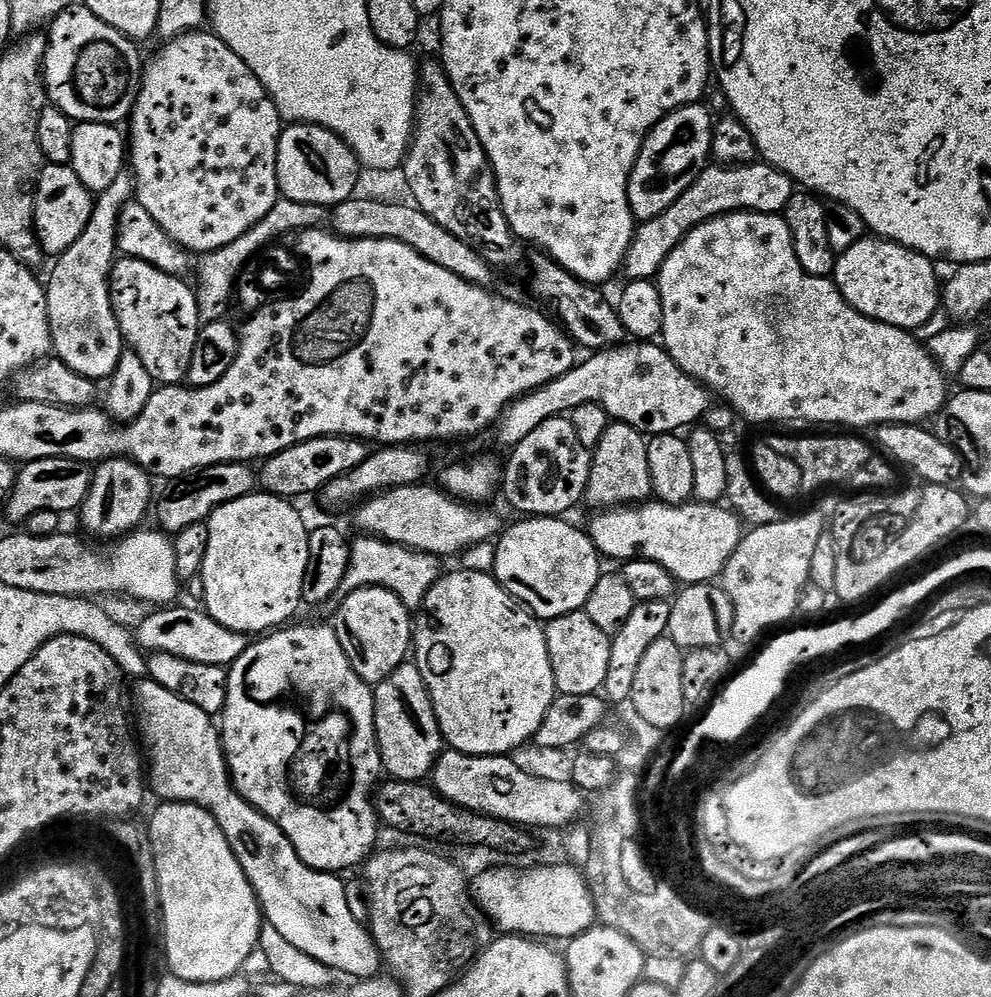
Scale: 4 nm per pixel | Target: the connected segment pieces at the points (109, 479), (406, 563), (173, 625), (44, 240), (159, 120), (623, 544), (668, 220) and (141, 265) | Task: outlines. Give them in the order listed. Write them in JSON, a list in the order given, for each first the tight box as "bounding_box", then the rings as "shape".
[{"bounding_box":[78,458,154,542],"shape":[[[127,458],[101,460],[95,465],[92,472],[92,485],[78,512],[85,530],[89,532],[87,535],[101,536],[104,542],[108,542],[113,538],[137,531],[143,525],[140,523],[143,522],[144,515],[147,512],[149,515],[154,504],[152,483],[154,483],[153,477],[143,468],[139,468],[133,460]]]},{"bounding_box":[340,534,441,610],"shape":[[[367,534],[353,539],[350,550],[350,566],[346,570],[346,578],[342,578],[340,592],[347,594],[359,588],[385,588],[402,600],[410,610],[418,610],[424,605],[426,594],[440,581],[441,561],[428,552],[416,552],[401,544],[392,544],[381,540],[379,536]]]},{"bounding_box":[134,606,249,668],"shape":[[[164,606],[153,616],[148,616],[137,628],[134,628],[136,643],[145,653],[165,652],[174,654],[183,660],[209,664],[219,668],[231,666],[239,656],[248,648],[249,637],[242,632],[235,632],[222,622],[214,622],[208,613],[196,608],[176,608],[177,606]]]},{"bounding_box":[33,163,93,258],"shape":[[[45,163],[39,170],[34,183],[35,204],[33,206],[33,226],[36,240],[45,257],[58,258],[78,238],[82,238],[82,230],[86,230],[86,222],[92,217],[93,193],[82,186],[78,174],[74,174],[71,166],[66,164]]]},{"bounding_box":[126,30,282,254],"shape":[[[197,30],[195,32],[185,32],[182,36],[175,36],[172,40],[163,45],[164,49],[153,58],[152,61],[145,63],[140,77],[140,92],[136,96],[136,104],[132,108],[130,125],[132,129],[127,129],[126,136],[130,141],[130,154],[138,158],[138,174],[136,173],[136,201],[143,206],[148,214],[156,220],[161,229],[173,240],[176,246],[184,249],[189,254],[203,254],[213,252],[222,246],[230,246],[234,238],[242,238],[246,230],[250,230],[266,214],[270,214],[272,207],[276,205],[280,196],[278,186],[278,174],[276,173],[276,163],[278,162],[278,142],[282,131],[282,121],[274,102],[268,97],[268,91],[258,82],[258,78],[222,42],[217,38],[216,33],[211,30]]]},{"bounding_box":[586,502,742,585],"shape":[[[645,502],[635,506],[609,508],[595,513],[586,531],[601,557],[619,562],[658,562],[681,585],[707,584],[723,573],[726,562],[742,539],[742,521],[731,508],[720,504],[662,504]]]},{"bounding_box":[632,162,798,270],"shape":[[[753,162],[735,166],[709,166],[658,218],[643,221],[632,238],[632,252],[652,252],[653,269],[659,270],[670,254],[692,231],[719,216],[732,212],[757,212],[774,216],[783,213],[790,198],[798,191],[797,185],[782,170],[772,164]]]},{"bounding_box":[108,256,202,386],"shape":[[[128,256],[117,259],[112,265],[112,274],[108,277],[114,314],[118,318],[118,326],[124,335],[125,345],[131,352],[138,354],[138,358],[142,358],[142,366],[146,366],[153,381],[160,386],[180,386],[185,383],[191,358],[194,357],[195,346],[199,342],[202,321],[198,314],[193,285],[189,281],[187,284],[186,280],[164,273],[152,266],[150,262],[135,260]]]}]

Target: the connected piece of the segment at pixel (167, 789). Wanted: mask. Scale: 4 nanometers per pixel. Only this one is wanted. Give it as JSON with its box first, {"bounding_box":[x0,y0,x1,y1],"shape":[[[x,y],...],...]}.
{"bounding_box":[134,678,382,981],"shape":[[[150,678],[141,679],[137,684],[140,685],[136,688],[134,716],[138,721],[138,736],[146,749],[146,760],[150,765],[151,791],[153,788],[164,802],[197,804],[215,818],[254,890],[263,919],[274,926],[291,946],[324,963],[336,974],[345,972],[348,976],[356,976],[352,978],[357,981],[371,980],[381,971],[382,957],[379,952],[370,950],[369,929],[360,925],[360,920],[348,901],[348,892],[340,881],[343,879],[335,872],[319,872],[306,866],[302,858],[298,858],[290,838],[286,838],[283,830],[273,820],[263,816],[249,800],[240,797],[230,779],[228,762],[224,758],[224,745],[220,743],[220,733],[213,717],[198,710],[194,702],[186,702],[186,698],[182,698],[179,692],[166,690],[166,686],[158,686],[158,682]]]}

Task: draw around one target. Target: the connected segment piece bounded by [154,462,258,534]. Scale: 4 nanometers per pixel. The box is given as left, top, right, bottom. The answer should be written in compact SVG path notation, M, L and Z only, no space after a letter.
M251 463L215 464L209 468L201 468L199 472L192 472L189 476L180 476L171 481L164 493L159 493L154 504L154 516L159 531L165 534L175 534L186 530L186 526L194 526L207 521L218 506L226 502L234 502L243 496L250 496L258 488L258 472Z

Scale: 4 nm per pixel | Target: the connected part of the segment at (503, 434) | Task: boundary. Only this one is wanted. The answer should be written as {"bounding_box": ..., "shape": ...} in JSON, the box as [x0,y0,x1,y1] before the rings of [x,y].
{"bounding_box":[494,342,713,450],"shape":[[[625,342],[618,348],[592,352],[589,360],[577,363],[562,378],[519,396],[508,405],[494,425],[496,440],[505,450],[515,448],[522,438],[534,434],[542,422],[555,416],[567,417],[578,406],[597,404],[618,424],[634,426],[655,438],[663,432],[691,429],[695,420],[708,412],[713,397],[694,377],[686,375],[656,342]]]}

